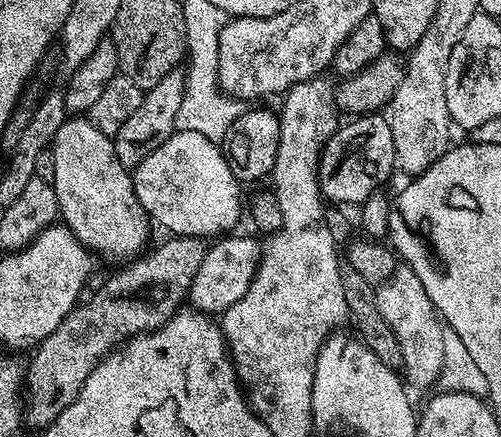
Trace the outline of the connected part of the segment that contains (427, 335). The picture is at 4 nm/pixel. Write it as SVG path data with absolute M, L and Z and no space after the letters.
M401 263L388 277L387 281L376 288L378 310L382 310L382 318L390 322L390 330L398 338L402 346L402 372L409 385L417 384L420 388L428 388L440 376L444 368L444 332L442 317L426 294L422 282L412 272L412 267Z

